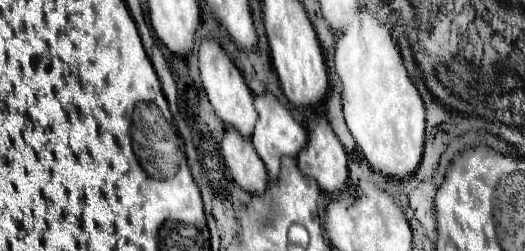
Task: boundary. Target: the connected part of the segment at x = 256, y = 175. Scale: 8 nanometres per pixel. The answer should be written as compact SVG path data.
M226 128L226 134L220 146L234 182L238 182L244 190L252 194L264 192L268 182L268 172L262 158L256 154L252 140L242 138L234 128Z

